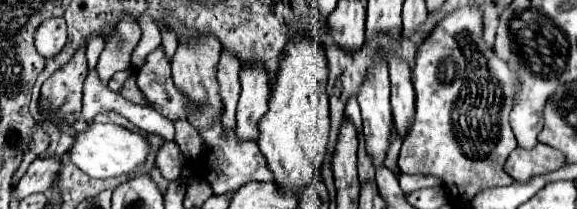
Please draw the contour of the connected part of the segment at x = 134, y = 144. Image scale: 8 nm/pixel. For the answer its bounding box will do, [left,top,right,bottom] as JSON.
[68,122,150,178]

